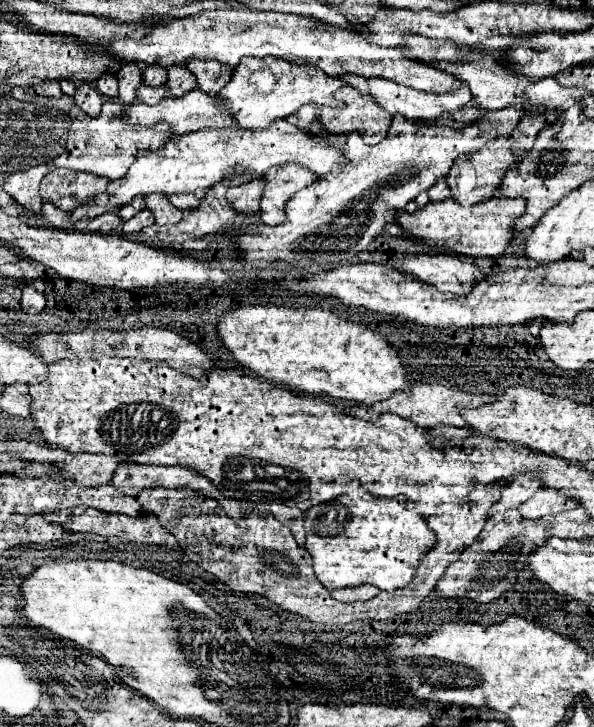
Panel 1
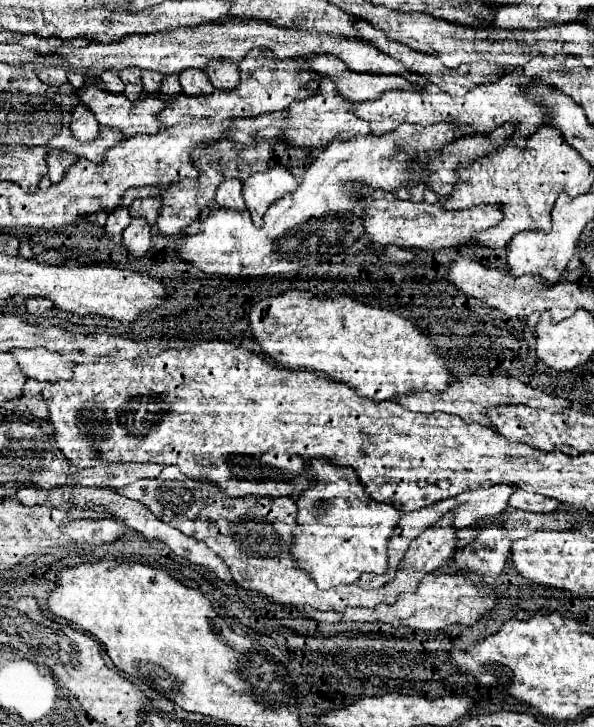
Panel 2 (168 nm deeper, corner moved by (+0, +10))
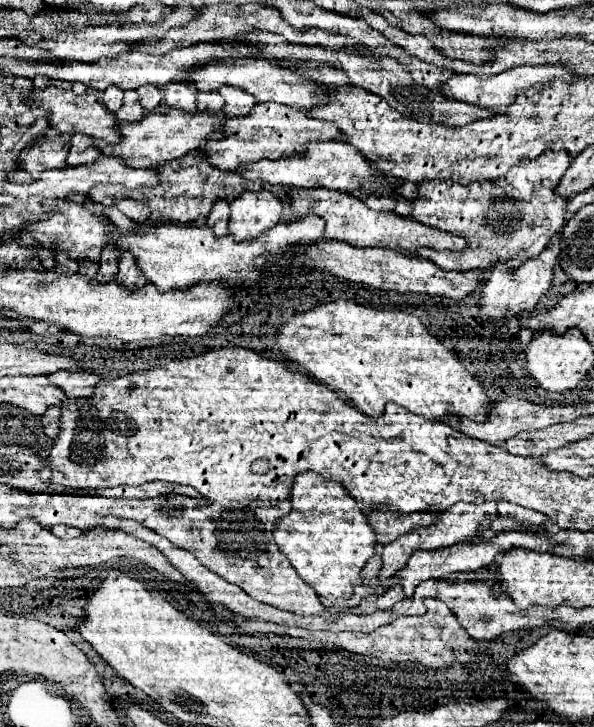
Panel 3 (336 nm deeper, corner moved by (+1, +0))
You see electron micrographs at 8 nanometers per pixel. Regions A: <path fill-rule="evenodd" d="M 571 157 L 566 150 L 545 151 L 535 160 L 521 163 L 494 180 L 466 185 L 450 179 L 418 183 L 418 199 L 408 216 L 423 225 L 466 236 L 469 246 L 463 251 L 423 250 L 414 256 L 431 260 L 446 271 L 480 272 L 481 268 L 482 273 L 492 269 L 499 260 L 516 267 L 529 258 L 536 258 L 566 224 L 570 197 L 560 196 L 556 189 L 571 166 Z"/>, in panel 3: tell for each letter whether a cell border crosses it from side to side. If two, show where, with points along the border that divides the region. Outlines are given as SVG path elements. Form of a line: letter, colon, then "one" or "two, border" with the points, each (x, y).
A: one

